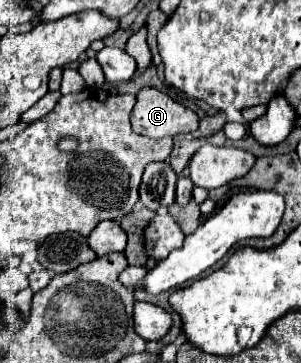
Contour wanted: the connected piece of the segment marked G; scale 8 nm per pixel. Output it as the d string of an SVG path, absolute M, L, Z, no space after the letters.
M143 87L137 93L131 125L135 133L159 139L193 133L199 127L199 117L185 105L173 101L167 93L153 87Z

